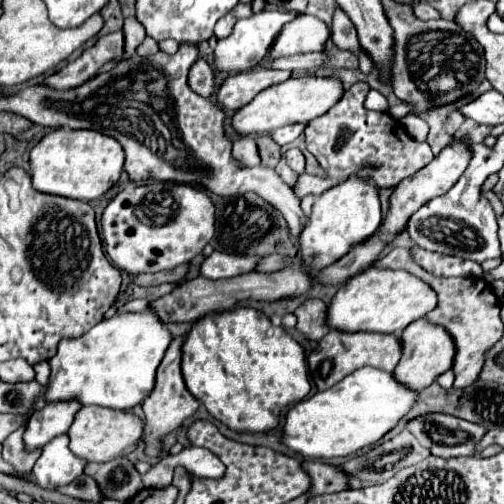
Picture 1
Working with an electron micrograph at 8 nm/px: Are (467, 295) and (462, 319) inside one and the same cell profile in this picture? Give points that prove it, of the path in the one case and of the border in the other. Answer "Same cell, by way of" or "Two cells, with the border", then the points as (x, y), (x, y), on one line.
Same cell, by way of (468, 308)

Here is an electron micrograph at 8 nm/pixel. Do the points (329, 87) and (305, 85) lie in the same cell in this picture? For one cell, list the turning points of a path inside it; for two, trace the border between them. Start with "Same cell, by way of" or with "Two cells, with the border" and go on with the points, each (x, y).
Same cell, by way of (317, 87)

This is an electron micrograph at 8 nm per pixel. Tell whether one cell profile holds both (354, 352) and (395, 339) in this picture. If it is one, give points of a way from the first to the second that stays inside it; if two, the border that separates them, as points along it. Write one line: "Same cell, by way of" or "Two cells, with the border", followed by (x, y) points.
Same cell, by way of (372, 342)

